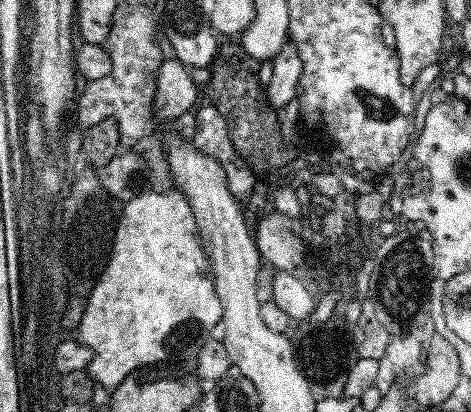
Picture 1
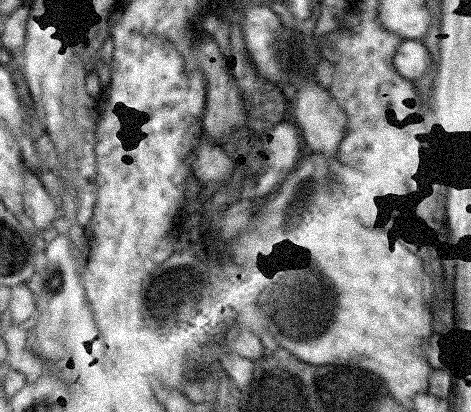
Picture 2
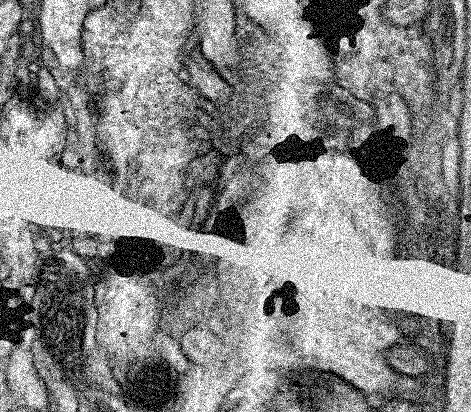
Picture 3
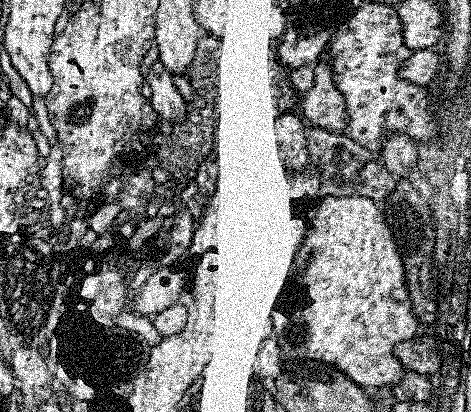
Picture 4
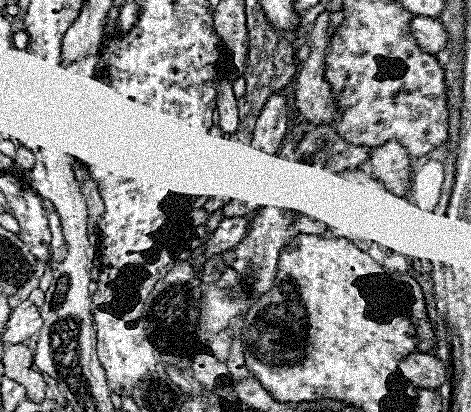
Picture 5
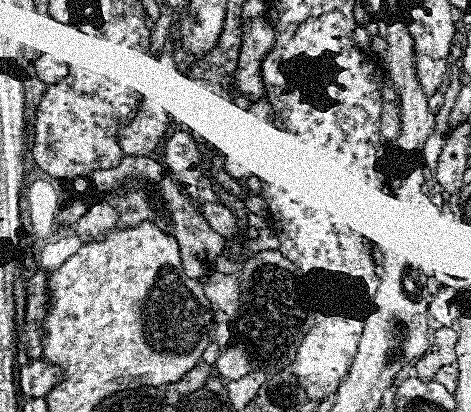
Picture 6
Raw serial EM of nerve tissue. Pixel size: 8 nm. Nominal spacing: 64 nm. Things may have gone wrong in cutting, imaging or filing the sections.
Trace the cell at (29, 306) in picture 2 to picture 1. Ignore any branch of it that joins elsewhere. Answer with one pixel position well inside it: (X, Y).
(464, 302)

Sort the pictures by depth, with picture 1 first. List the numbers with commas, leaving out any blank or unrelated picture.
1, 4, 3, 5, 6, 2

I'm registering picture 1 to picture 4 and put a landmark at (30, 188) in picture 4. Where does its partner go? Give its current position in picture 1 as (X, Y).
(419, 180)

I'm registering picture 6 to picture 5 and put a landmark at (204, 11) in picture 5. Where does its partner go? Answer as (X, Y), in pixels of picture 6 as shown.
(287, 31)

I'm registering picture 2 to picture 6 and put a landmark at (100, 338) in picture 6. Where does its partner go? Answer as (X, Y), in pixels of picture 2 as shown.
(371, 317)

